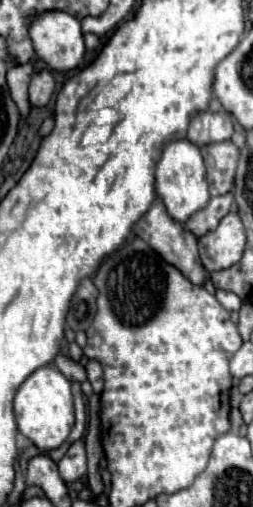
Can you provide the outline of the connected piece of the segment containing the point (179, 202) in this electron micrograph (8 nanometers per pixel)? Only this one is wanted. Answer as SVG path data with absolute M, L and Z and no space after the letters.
M179 139L165 145L155 171L155 191L159 197L163 197L167 213L171 213L175 221L187 221L195 211L199 211L209 201L205 161L201 149L195 143L191 143L189 139Z

